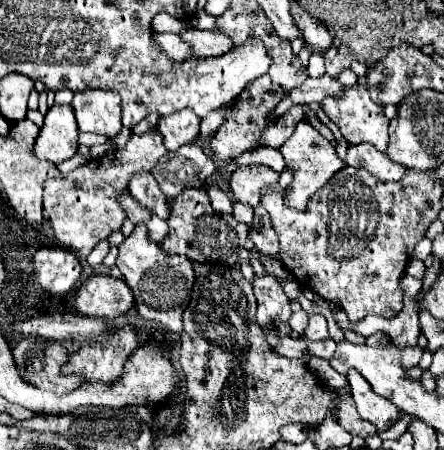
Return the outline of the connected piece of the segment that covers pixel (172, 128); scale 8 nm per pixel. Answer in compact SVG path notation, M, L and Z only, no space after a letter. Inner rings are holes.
M182 110L178 114L162 116L158 120L158 132L164 138L164 146L174 152L184 144L190 144L198 138L200 118L192 110Z

